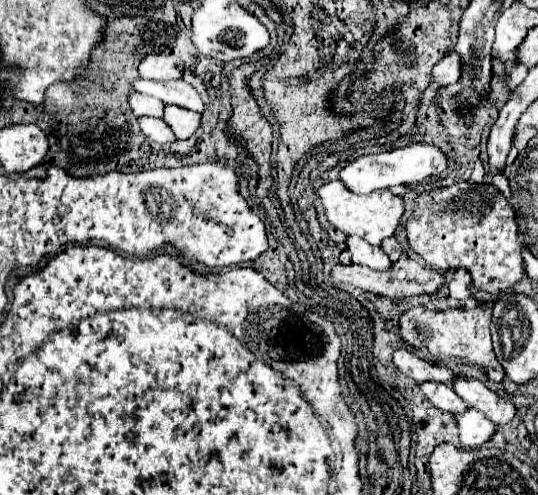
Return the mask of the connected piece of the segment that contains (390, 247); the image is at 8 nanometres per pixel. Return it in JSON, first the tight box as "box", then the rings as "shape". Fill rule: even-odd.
{"box":[381,237,403,261],"shape":[[[395,237],[385,239],[385,241],[381,243],[381,249],[385,249],[385,253],[389,255],[389,259],[391,259],[391,261],[397,261],[397,259],[401,257],[401,253],[403,253],[403,249],[401,249],[401,245],[397,243],[397,239],[395,239]]]}

